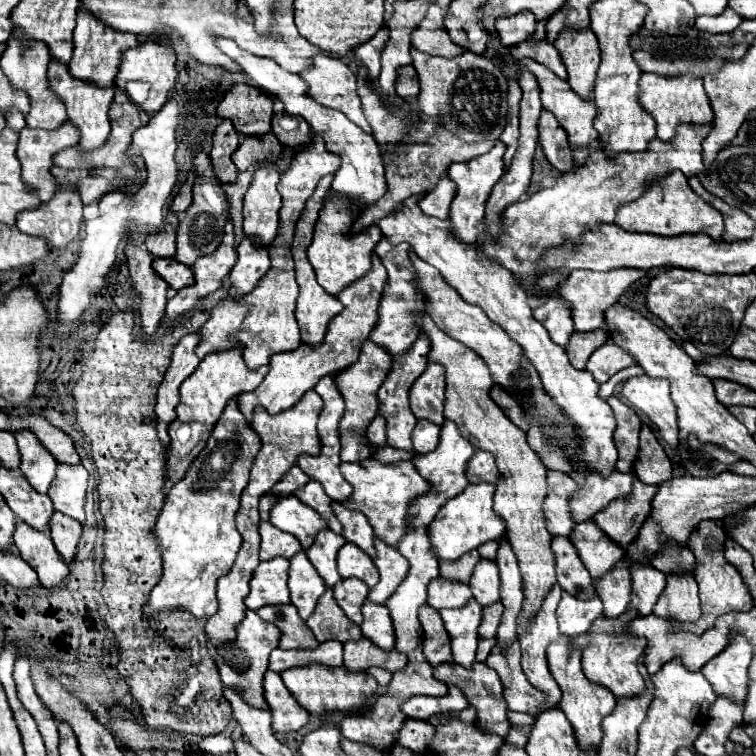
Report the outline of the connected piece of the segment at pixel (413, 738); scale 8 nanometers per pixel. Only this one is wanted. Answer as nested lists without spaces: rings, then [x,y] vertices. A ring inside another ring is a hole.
[[[407,718],[403,730],[399,732],[399,738],[397,738],[397,742],[411,748],[413,752],[417,750],[419,754],[425,754],[431,740],[433,740],[433,726],[429,724],[429,718],[425,718],[425,720]]]

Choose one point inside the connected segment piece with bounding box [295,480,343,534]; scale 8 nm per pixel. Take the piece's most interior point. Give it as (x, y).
(313, 495)

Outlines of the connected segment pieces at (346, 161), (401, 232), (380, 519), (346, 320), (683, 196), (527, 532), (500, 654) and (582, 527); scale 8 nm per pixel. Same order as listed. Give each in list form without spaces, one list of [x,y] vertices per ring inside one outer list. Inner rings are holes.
[[[215,38],[215,46],[219,46],[219,50],[223,54],[227,54],[233,62],[237,62],[241,66],[241,70],[253,78],[257,88],[265,90],[269,96],[279,98],[285,104],[285,110],[289,114],[303,116],[311,124],[311,130],[325,140],[327,150],[341,156],[341,168],[335,172],[335,180],[333,180],[335,192],[355,194],[355,198],[359,198],[359,202],[363,202],[363,206],[371,206],[371,202],[375,202],[383,196],[383,192],[387,190],[385,168],[383,168],[383,162],[379,156],[377,140],[371,134],[367,134],[359,126],[351,124],[343,112],[325,108],[319,102],[315,102],[307,94],[307,82],[303,82],[303,78],[299,74],[291,74],[291,72],[283,70],[271,58],[259,58],[255,54],[247,54],[245,50],[239,50],[239,46],[235,42],[231,42],[231,38]]]
[[[407,198],[399,214],[389,214],[385,220],[377,222],[385,238],[391,244],[399,244],[399,242],[411,244],[411,248],[421,260],[435,266],[441,272],[441,276],[447,280],[447,284],[451,284],[467,302],[481,306],[485,314],[493,322],[497,322],[525,350],[525,356],[539,372],[545,384],[545,390],[575,422],[573,426],[581,436],[581,448],[579,448],[579,454],[573,456],[573,462],[587,464],[589,472],[601,472],[605,476],[611,474],[617,462],[617,448],[613,444],[615,416],[611,406],[603,398],[599,398],[599,384],[593,380],[593,376],[587,370],[575,370],[569,364],[565,350],[555,342],[551,342],[543,324],[533,318],[533,304],[529,300],[529,294],[527,290],[523,290],[523,286],[517,282],[515,276],[511,276],[509,270],[503,268],[499,262],[495,264],[491,258],[487,258],[479,250],[479,242],[471,246],[463,246],[463,242],[459,242],[459,238],[451,234],[451,222],[425,216],[419,210],[417,202],[419,198]]]
[[[367,458],[367,462],[341,462],[341,474],[353,486],[353,494],[343,504],[351,510],[363,512],[375,534],[387,544],[397,546],[401,536],[407,532],[409,502],[429,492],[429,484],[415,470],[413,462],[399,462],[389,466],[379,464],[373,458]]]
[[[375,252],[371,254],[371,260],[373,260],[371,270],[363,278],[359,278],[359,282],[355,282],[355,286],[347,286],[347,290],[343,290],[343,294],[339,294],[339,300],[343,302],[345,308],[341,314],[337,314],[329,322],[329,330],[327,330],[323,342],[319,342],[319,346],[305,346],[307,342],[301,342],[301,346],[297,350],[291,350],[287,354],[275,354],[275,358],[271,358],[271,362],[269,362],[269,372],[263,378],[263,382],[253,392],[245,392],[237,398],[241,412],[249,420],[253,416],[255,406],[259,406],[259,404],[265,406],[265,410],[269,414],[279,414],[279,412],[291,408],[295,402],[301,400],[301,396],[307,390],[315,388],[315,384],[323,376],[345,370],[359,358],[359,350],[361,350],[363,342],[369,338],[371,330],[375,328],[379,298],[383,294],[383,286],[387,286],[387,270],[385,270],[383,262],[379,262],[379,258],[375,258]]]
[[[679,170],[667,174],[667,178],[663,178],[663,182],[651,182],[651,186],[647,186],[647,190],[635,200],[629,202],[627,206],[619,208],[619,214],[615,216],[615,224],[621,226],[627,232],[707,232],[713,240],[721,240],[723,234],[723,216],[719,214],[719,210],[715,210],[711,204],[703,202],[703,198],[699,198],[687,178],[683,178],[683,174],[679,174]]]
[[[429,316],[421,318],[423,326],[421,332],[427,334],[431,338],[431,352],[429,352],[429,360],[433,362],[441,362],[447,368],[447,392],[445,392],[445,418],[455,422],[459,426],[459,432],[463,436],[467,436],[471,440],[471,444],[479,450],[487,450],[495,456],[501,479],[497,482],[497,490],[495,490],[495,512],[507,522],[507,540],[513,546],[513,552],[519,560],[519,568],[523,574],[523,582],[525,582],[525,600],[523,600],[523,608],[519,612],[517,618],[517,630],[527,628],[527,618],[531,618],[531,614],[535,614],[535,610],[539,610],[539,606],[543,604],[543,598],[547,596],[547,590],[551,590],[551,586],[555,586],[555,556],[551,552],[551,534],[545,528],[545,516],[543,516],[543,498],[547,496],[547,468],[543,468],[539,456],[531,450],[531,446],[525,440],[525,432],[519,430],[505,414],[503,410],[491,400],[489,390],[493,386],[491,374],[487,370],[487,364],[481,362],[481,358],[467,350],[467,346],[463,346],[461,342],[449,338],[443,330],[439,330],[435,326],[435,322]]]
[[[515,638],[515,642],[507,646],[507,650],[499,650],[499,644],[497,644],[495,650],[491,650],[491,654],[487,656],[485,664],[499,674],[503,682],[503,696],[507,700],[509,710],[537,716],[539,706],[545,702],[545,696],[527,682],[521,670],[519,638]]]
[[[591,520],[577,524],[569,540],[573,542],[581,562],[587,566],[593,578],[601,578],[625,554],[625,550],[619,550],[619,546],[615,546],[607,534],[601,534],[601,530]]]

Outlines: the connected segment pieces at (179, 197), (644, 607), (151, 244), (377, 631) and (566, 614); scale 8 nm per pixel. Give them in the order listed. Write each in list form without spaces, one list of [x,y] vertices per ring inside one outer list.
[[[185,178],[183,186],[179,188],[179,192],[177,192],[175,198],[173,198],[171,212],[181,214],[181,212],[185,212],[185,210],[189,208],[189,204],[191,204],[191,186],[193,186],[193,178]]]
[[[631,566],[631,602],[629,608],[637,610],[641,616],[651,614],[653,606],[663,592],[665,586],[665,574],[659,574],[653,566]]]
[[[169,214],[163,230],[145,238],[145,248],[159,258],[175,256],[175,230],[177,230],[177,218],[175,214]]]
[[[365,600],[363,618],[365,618],[361,624],[363,636],[387,652],[393,650],[395,648],[395,632],[393,632],[393,622],[391,622],[391,614],[389,614],[387,606],[385,604],[375,606],[375,602]]]
[[[563,590],[561,602],[557,608],[557,620],[559,620],[559,630],[561,634],[575,636],[575,634],[585,634],[593,620],[603,614],[603,604],[597,596],[589,600],[575,598]]]

